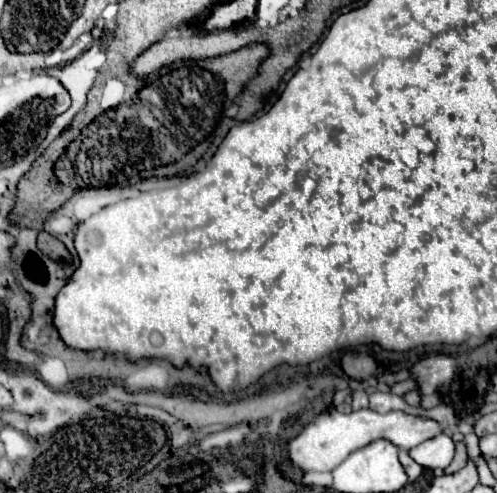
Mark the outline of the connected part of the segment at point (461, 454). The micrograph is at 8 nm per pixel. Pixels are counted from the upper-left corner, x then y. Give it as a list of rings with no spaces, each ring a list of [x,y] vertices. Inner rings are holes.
[[[459,443],[455,449],[455,457],[451,461],[451,465],[445,469],[445,473],[455,473],[459,469],[463,469],[467,465],[467,451],[465,451],[465,443]]]

